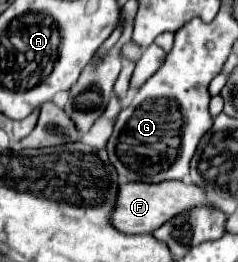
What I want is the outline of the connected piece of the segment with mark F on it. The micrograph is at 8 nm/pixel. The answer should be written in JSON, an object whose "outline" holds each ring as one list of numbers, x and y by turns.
{"outline":[[166,180,158,184,148,184,148,182,126,182,120,184,118,196,116,196,116,206,112,210,112,226,120,230,122,234,150,234,176,214,182,214,194,206,208,204,204,192,194,186,186,184,180,180]]}

